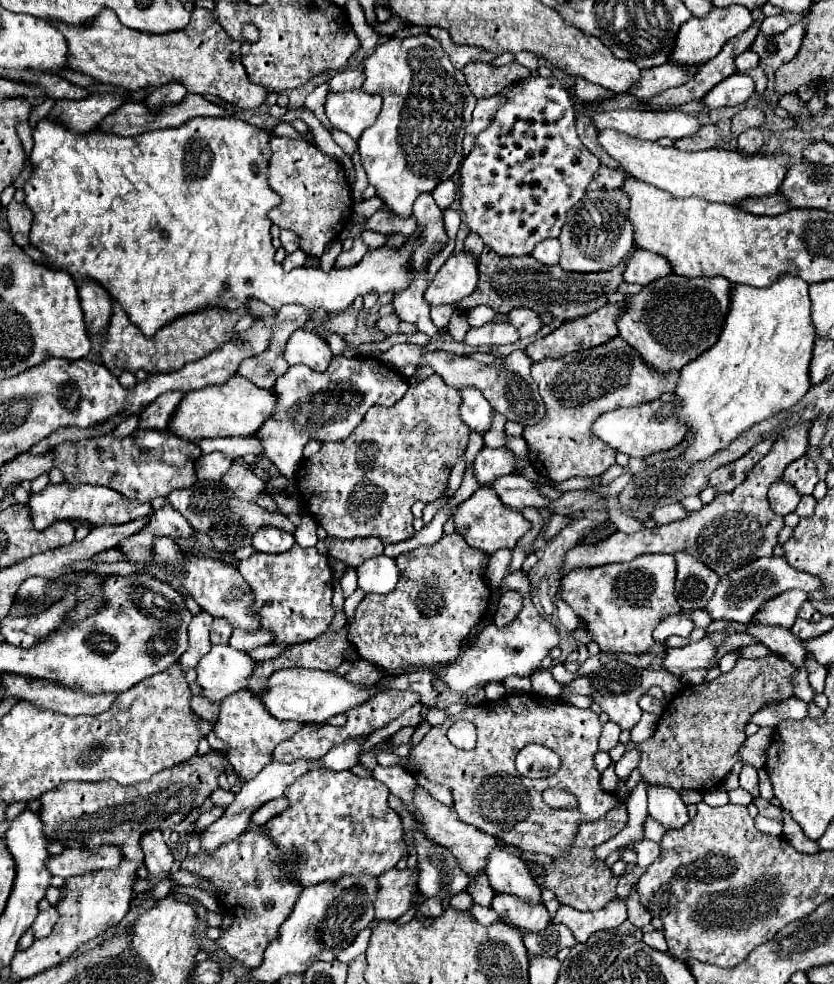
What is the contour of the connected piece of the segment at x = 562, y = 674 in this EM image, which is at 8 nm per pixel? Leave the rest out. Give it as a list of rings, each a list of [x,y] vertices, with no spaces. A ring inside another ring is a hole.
[[[555,665],[553,669],[551,669],[551,675],[553,675],[553,679],[557,679],[559,683],[569,683],[569,681],[573,681],[573,679],[577,679],[579,675],[577,673],[571,673],[571,671],[567,671],[565,669],[565,665]]]

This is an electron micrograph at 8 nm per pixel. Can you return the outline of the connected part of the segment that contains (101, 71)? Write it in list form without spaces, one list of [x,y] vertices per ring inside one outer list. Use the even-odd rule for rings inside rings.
[[[195,7],[191,13],[191,23],[183,31],[163,35],[141,33],[125,27],[111,9],[103,9],[91,23],[85,23],[83,27],[67,25],[63,21],[49,23],[67,39],[67,67],[77,73],[85,73],[99,83],[111,83],[127,91],[137,91],[141,87],[151,89],[171,81],[181,81],[189,93],[211,93],[243,109],[259,107],[267,99],[267,91],[247,79],[241,65],[241,43],[231,39],[231,35],[221,29],[209,9]]]

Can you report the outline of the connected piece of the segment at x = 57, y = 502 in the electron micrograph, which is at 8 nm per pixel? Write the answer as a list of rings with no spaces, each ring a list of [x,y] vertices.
[[[49,483],[43,491],[39,493],[31,493],[27,507],[31,511],[31,521],[33,527],[43,531],[47,529],[51,523],[59,521],[59,519],[81,519],[81,521],[89,521],[91,525],[119,525],[119,523],[129,523],[133,519],[139,519],[143,515],[149,515],[153,511],[151,503],[139,503],[139,501],[131,501],[123,495],[119,495],[117,491],[111,491],[109,487],[99,487],[99,485],[81,485],[81,487],[65,487],[65,483],[53,485]]]

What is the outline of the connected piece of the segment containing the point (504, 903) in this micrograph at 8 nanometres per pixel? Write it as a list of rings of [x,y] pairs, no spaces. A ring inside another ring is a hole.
[[[497,893],[491,907],[505,919],[509,919],[507,923],[531,933],[531,931],[541,931],[543,927],[547,927],[549,923],[549,911],[543,903],[531,905],[531,903],[523,903],[521,899],[515,899],[515,895],[503,895]]]

